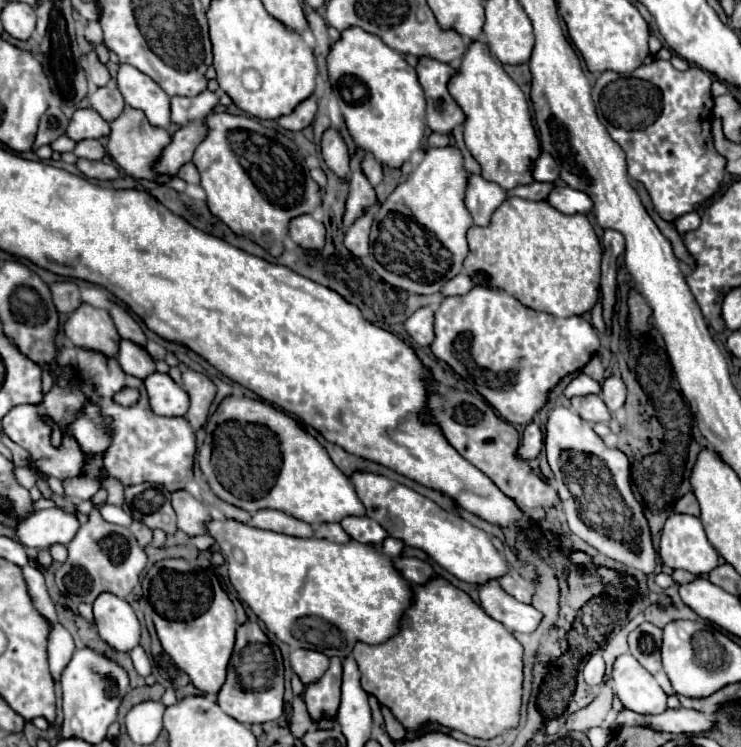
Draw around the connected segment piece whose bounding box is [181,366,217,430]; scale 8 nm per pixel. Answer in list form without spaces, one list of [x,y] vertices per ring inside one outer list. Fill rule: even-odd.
[[[181,366],[181,370],[183,370],[183,388],[187,390],[187,394],[191,398],[191,406],[189,406],[189,412],[185,418],[189,420],[193,430],[199,430],[207,420],[207,414],[209,414],[217,388],[205,374],[195,372],[189,366]]]

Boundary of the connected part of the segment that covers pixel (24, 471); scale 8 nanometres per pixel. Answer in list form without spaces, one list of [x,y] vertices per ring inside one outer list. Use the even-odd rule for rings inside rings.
[[[25,466],[25,468],[15,468],[15,478],[17,478],[17,482],[21,482],[21,486],[29,488],[29,486],[35,486],[39,474],[33,468]]]

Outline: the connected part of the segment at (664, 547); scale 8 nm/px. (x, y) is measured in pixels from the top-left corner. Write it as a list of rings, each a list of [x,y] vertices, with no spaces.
[[[671,514],[667,518],[667,522],[661,530],[659,556],[661,556],[661,562],[665,566],[669,566],[673,570],[681,568],[681,570],[687,570],[695,576],[709,574],[719,564],[719,554],[715,552],[715,548],[707,540],[707,534],[705,534],[701,520],[697,516],[689,516],[689,514]]]

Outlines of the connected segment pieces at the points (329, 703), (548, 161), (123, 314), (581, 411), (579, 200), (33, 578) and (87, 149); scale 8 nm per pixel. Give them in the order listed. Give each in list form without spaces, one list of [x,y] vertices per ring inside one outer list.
[[[331,658],[331,664],[329,664],[327,672],[325,672],[317,682],[309,684],[307,690],[305,690],[305,694],[303,694],[311,718],[313,718],[313,720],[319,720],[321,716],[325,716],[325,718],[335,718],[337,708],[339,708],[339,694],[341,694],[341,660],[339,660],[339,658]]]
[[[541,152],[539,160],[535,162],[533,176],[537,182],[555,182],[559,178],[557,164],[553,162],[553,156],[549,152]]]
[[[111,302],[109,314],[111,314],[111,318],[115,322],[115,328],[121,334],[121,338],[127,338],[127,340],[131,340],[131,342],[135,342],[139,346],[145,346],[147,338],[145,338],[141,326],[131,318],[131,314],[127,310],[123,310],[119,304]]]
[[[589,394],[589,396],[579,396],[571,398],[571,408],[587,422],[603,422],[607,424],[611,420],[611,414],[599,394]]]
[[[557,184],[549,194],[547,202],[563,214],[587,214],[593,210],[593,200],[585,192],[565,184]]]
[[[31,564],[23,566],[21,570],[23,570],[23,578],[25,578],[25,582],[27,582],[27,590],[29,590],[29,596],[31,596],[33,604],[35,604],[35,608],[37,608],[47,620],[57,622],[55,606],[53,606],[53,602],[51,602],[51,598],[49,598],[49,594],[47,594],[45,580],[43,580],[41,572],[39,572],[35,566],[31,566]]]
[[[81,140],[81,142],[75,146],[73,154],[75,154],[77,158],[103,160],[103,156],[105,156],[105,148],[101,146],[99,140]]]

